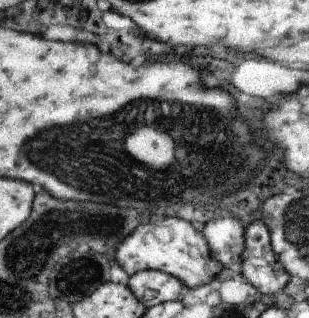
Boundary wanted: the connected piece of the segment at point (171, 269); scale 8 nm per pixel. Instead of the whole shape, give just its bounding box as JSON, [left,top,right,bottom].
[115,216,228,289]

